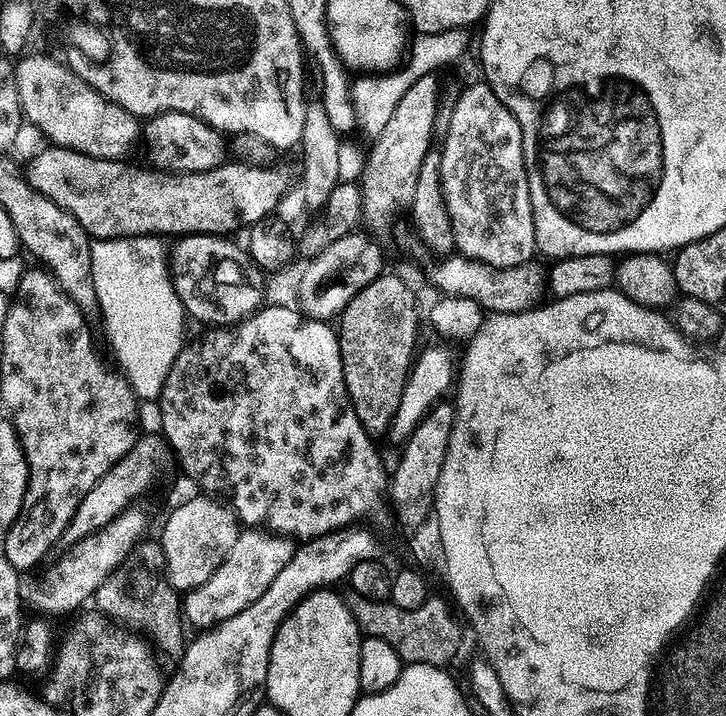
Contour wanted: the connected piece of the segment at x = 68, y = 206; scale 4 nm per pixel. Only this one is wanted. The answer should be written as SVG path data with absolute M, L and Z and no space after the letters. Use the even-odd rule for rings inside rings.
M44 146L40 153L33 158L28 164L28 172L26 168L26 179L30 186L34 186L34 190L38 190L42 194L46 194L46 198L50 198L50 202L54 202L58 206L66 209L70 215L79 222L82 227L88 231L89 237L97 240L117 240L118 238L126 238L127 236L155 236L157 238L165 238L164 236L172 236L171 238L179 238L182 236L198 235L198 236L222 236L227 237L229 234L236 234L239 230L246 230L254 222L258 222L262 218L273 215L277 211L276 208L280 204L280 199L284 196L284 191L288 188L288 180L279 172L279 167L269 166L259 168L258 166L250 166L249 164L241 164L239 162L225 162L220 164L214 170L206 170L205 172L170 172L167 170L157 170L155 167L139 168L136 164L128 164L124 160L103 160L102 158L94 158L87 156L81 152L75 152L69 148L57 148L55 146Z

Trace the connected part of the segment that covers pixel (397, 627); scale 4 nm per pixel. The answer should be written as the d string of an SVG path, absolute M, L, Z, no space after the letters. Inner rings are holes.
M349 591L346 599L350 614L354 614L354 622L358 622L361 633L382 638L382 642L394 646L404 664L429 664L444 668L460 652L461 621L458 618L456 621L452 614L453 607L439 600L436 594L429 595L418 610L402 610L390 602L362 598L362 594L354 591Z

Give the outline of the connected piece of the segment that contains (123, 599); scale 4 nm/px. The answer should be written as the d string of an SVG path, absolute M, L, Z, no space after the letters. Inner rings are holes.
M155 539L147 540L137 543L119 567L109 574L106 582L98 586L94 604L105 615L137 629L169 632L176 636L180 632L180 622L182 624L182 596L168 581L164 571L164 551Z

